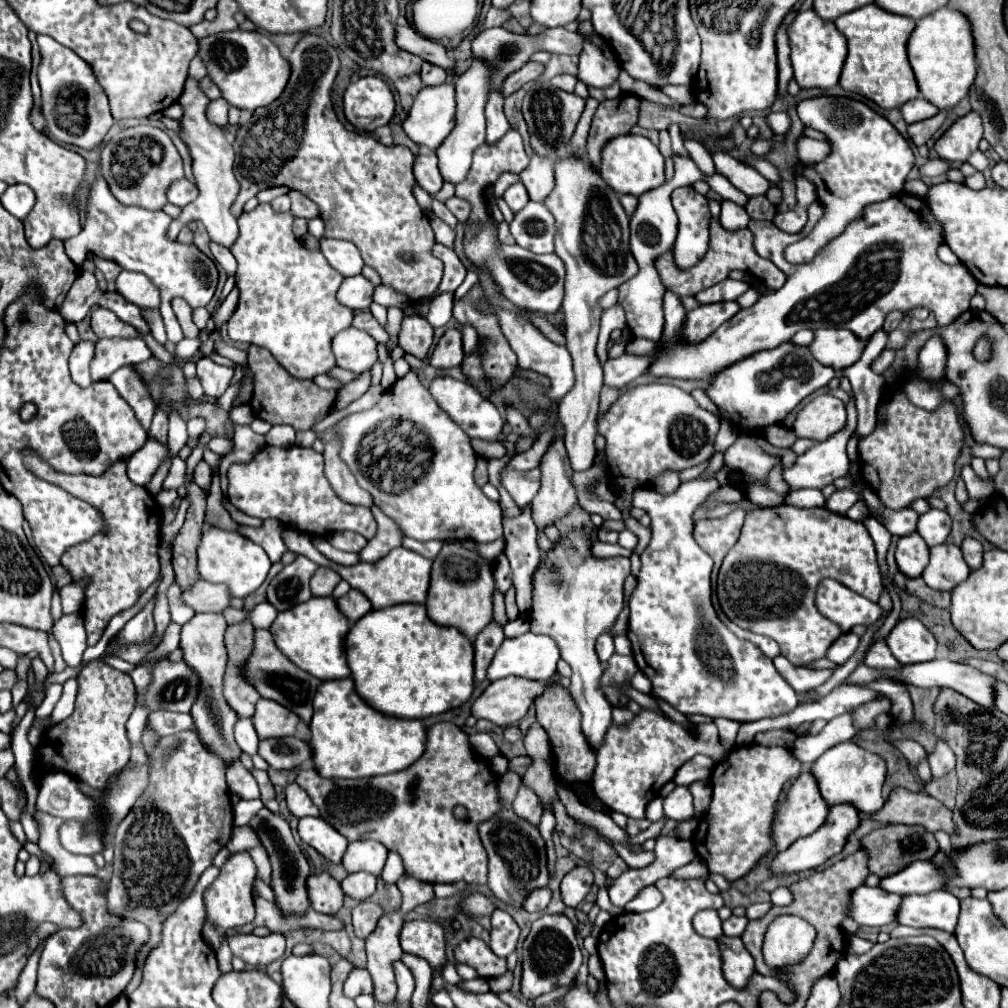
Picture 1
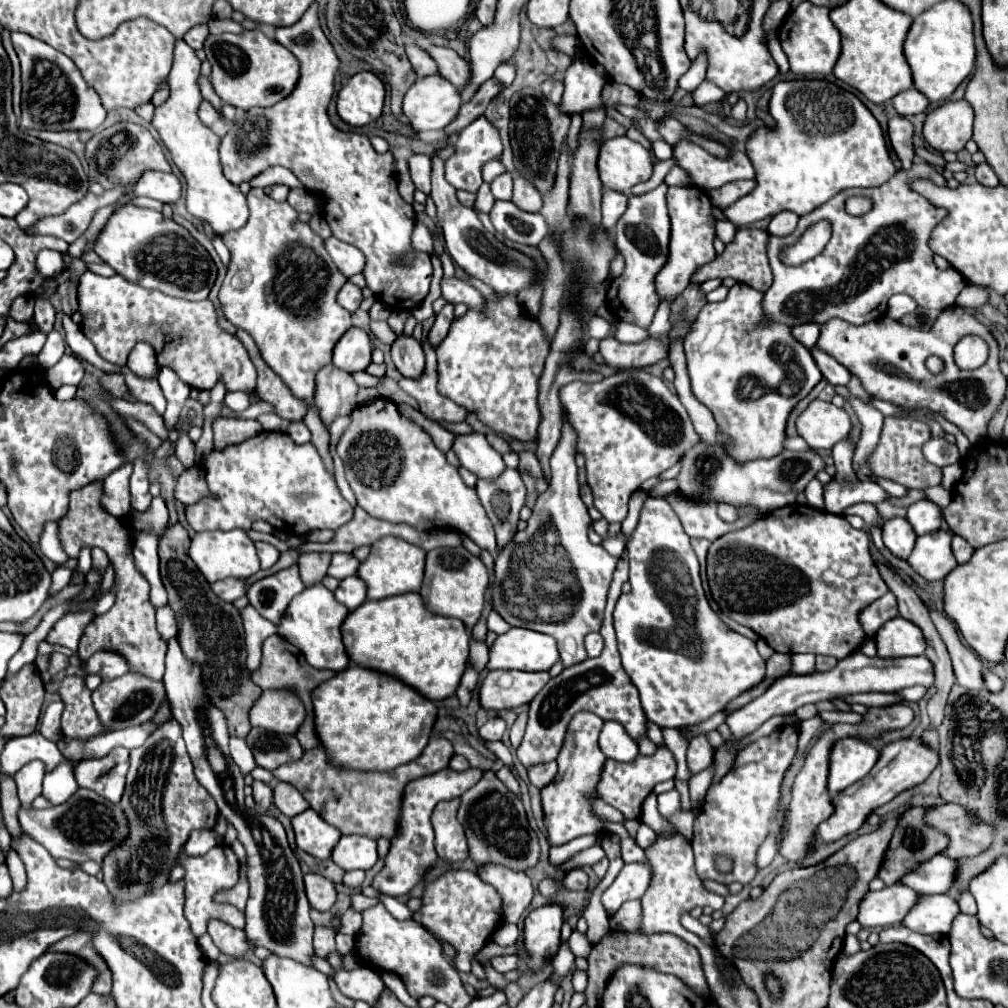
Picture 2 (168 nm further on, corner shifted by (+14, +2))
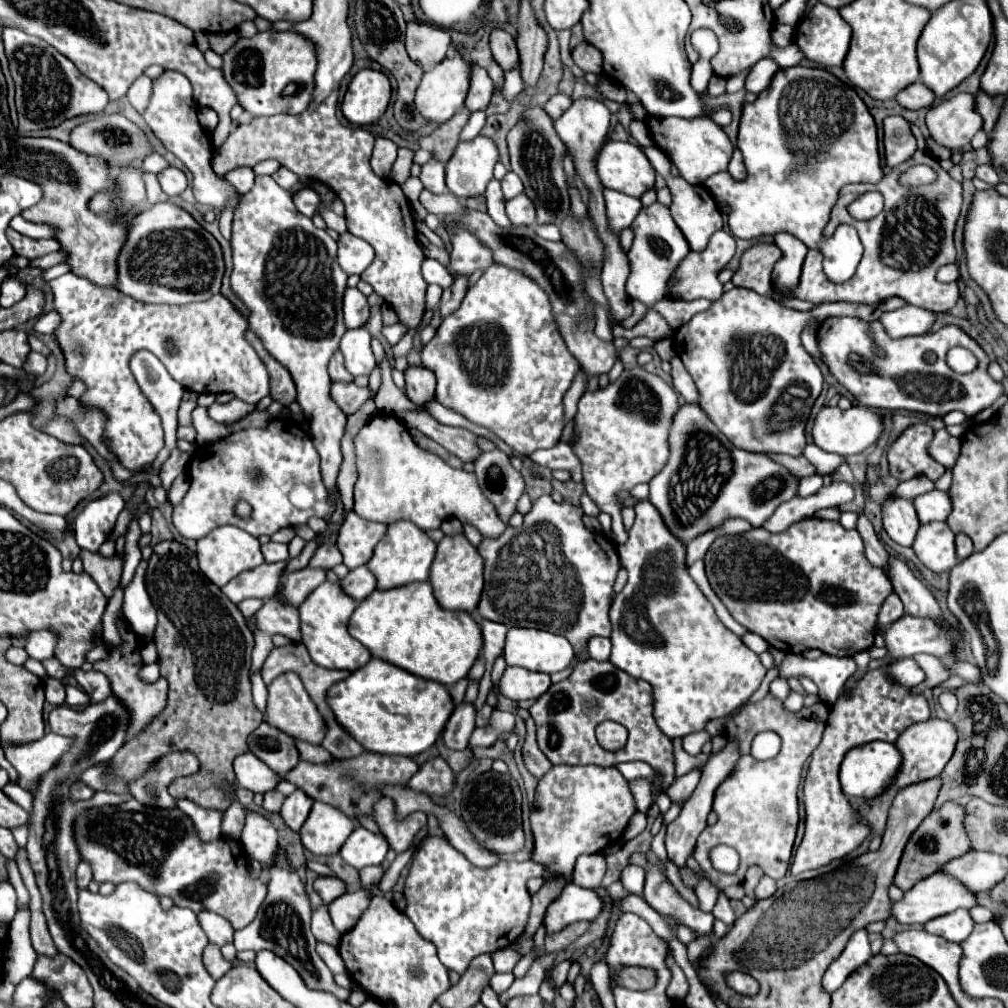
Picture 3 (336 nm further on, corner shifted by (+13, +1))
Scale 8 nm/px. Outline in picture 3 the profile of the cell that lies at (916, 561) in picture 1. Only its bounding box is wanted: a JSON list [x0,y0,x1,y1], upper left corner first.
[883,499,919,547]

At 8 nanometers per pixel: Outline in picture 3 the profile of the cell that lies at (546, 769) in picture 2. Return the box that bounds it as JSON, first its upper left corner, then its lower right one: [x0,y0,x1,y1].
[523,717,553,779]

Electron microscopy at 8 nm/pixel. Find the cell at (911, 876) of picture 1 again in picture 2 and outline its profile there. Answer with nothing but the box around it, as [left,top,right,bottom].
[900,854,960,894]

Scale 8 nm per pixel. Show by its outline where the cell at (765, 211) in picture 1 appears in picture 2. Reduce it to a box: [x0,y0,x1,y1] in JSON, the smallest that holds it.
[724,80,896,226]

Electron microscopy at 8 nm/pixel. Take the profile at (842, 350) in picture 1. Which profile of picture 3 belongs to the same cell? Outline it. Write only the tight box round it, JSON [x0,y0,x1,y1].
[817,317,1003,417]

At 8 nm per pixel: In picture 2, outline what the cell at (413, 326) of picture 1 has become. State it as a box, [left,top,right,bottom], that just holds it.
[392,336,426,378]

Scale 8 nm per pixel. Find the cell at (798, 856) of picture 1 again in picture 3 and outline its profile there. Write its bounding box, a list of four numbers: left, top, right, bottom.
[889,719,957,791]

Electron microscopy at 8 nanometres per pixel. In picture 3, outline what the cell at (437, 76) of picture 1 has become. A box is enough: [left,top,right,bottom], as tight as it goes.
[405,23,449,69]

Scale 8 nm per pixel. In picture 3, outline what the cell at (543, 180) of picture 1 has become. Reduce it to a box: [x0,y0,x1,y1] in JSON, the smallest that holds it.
[507,193,537,225]

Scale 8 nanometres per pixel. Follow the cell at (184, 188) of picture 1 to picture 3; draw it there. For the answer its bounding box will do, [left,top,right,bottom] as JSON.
[157,167,187,195]

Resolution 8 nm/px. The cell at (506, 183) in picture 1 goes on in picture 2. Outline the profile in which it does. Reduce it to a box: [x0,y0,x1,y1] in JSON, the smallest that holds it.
[484,160,506,182]

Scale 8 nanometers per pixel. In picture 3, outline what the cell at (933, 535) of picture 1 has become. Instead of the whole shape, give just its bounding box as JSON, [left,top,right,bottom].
[915,491,951,523]

